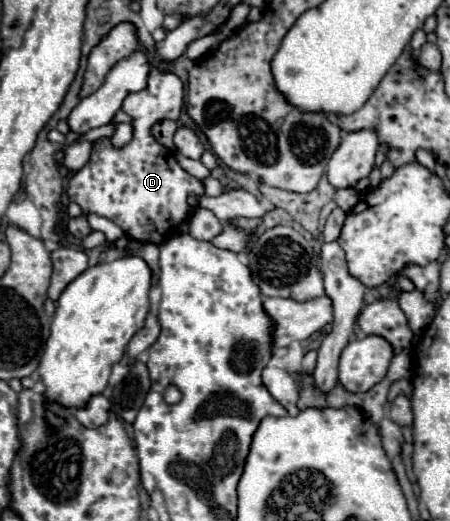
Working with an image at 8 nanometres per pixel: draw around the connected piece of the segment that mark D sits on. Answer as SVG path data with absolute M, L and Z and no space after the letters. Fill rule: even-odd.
M151 68L149 76L147 76L147 88L127 94L127 98L123 100L123 110L131 116L131 126L133 126L133 140L131 144L123 146L123 148L115 148L111 146L109 140L95 140L93 142L93 150L91 150L91 158L87 162L87 166L83 166L77 174L73 174L69 178L67 194L73 202L77 202L83 208L83 214L87 212L95 212L103 218L113 220L117 226L123 228L123 232L127 234L127 238L135 238L139 242L153 242L153 244L161 244L163 240L171 237L179 230L179 224L183 220L187 220L191 216L191 206L187 204L187 196L191 192L195 194L203 194L203 184L189 176L179 162L175 160L173 152L167 150L165 146L161 146L153 136L151 136L151 128L155 122L159 120L177 120L183 108L183 82L179 80L177 74L173 72L161 72L159 68Z

